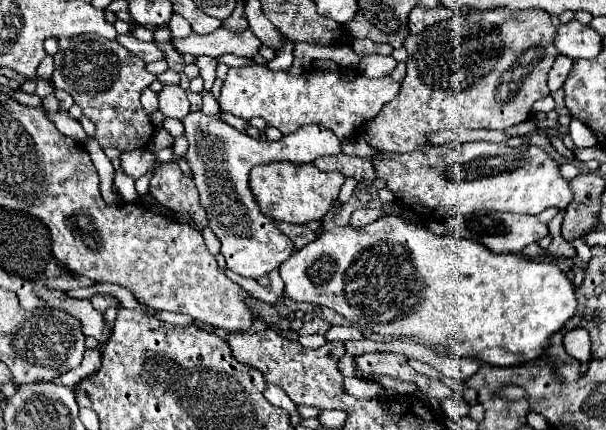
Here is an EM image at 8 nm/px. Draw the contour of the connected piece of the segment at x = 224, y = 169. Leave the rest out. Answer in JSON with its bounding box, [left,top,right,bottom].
[183,112,341,280]

